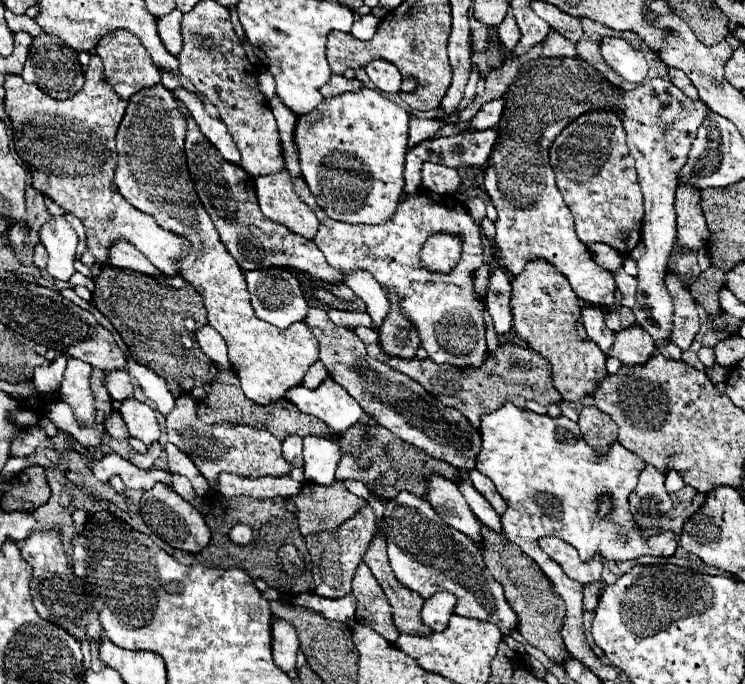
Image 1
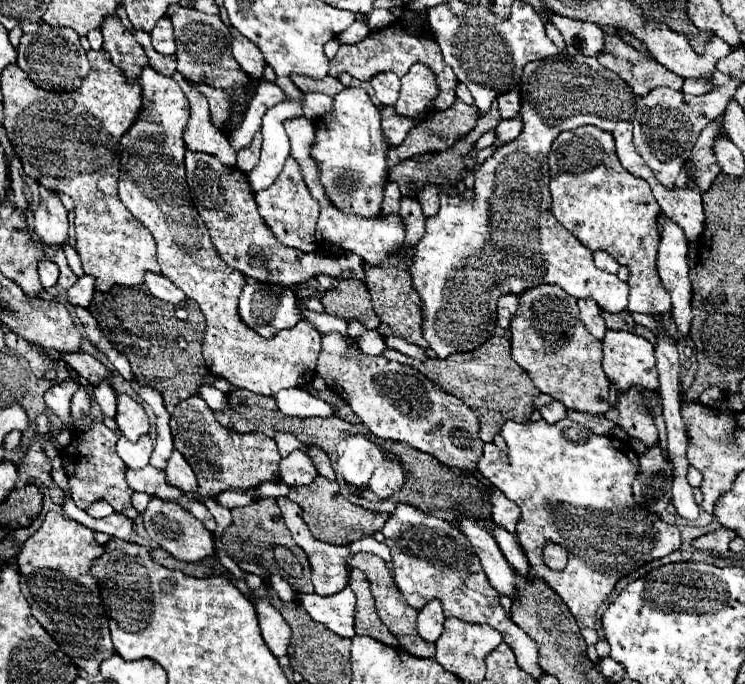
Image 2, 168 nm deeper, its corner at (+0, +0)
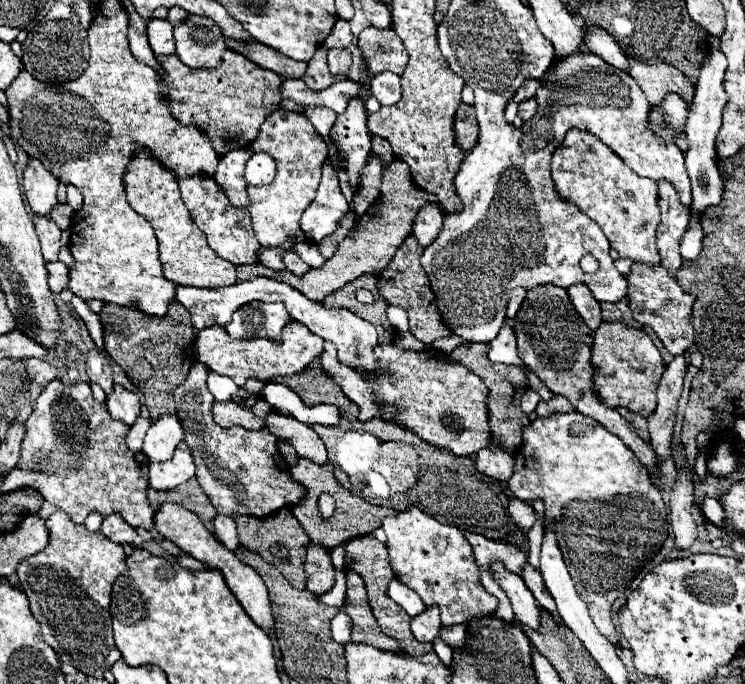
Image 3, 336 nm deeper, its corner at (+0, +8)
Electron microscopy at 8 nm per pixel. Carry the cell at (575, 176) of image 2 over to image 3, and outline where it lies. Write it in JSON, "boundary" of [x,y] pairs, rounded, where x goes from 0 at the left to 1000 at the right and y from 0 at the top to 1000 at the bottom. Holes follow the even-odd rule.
{"boundary":[[[766,187],[756,205],[756,211],[742,222],[740,234],[740,260],[748,284],[756,292],[769,295],[785,316],[804,327],[809,342],[815,345],[823,365],[831,368],[831,377],[844,377],[850,383],[885,389],[885,368],[879,360],[879,333],[885,330],[885,275],[879,263],[855,257],[828,225],[817,219],[799,196],[788,190]]]}

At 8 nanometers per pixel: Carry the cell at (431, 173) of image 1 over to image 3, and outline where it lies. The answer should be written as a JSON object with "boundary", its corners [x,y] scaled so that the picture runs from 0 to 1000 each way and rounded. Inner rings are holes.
{"boundary":[[[573,295],[560,310],[560,319],[557,319],[557,327],[554,327],[554,345],[562,351],[562,357],[573,360],[573,357],[579,357],[579,351],[592,336],[592,327],[595,327],[592,301],[587,295]]]}

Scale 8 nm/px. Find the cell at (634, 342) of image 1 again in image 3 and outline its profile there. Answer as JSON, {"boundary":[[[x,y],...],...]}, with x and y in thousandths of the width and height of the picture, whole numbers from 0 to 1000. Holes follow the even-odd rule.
{"boundary":[[[809,471],[796,497],[796,567],[812,594],[839,594],[860,608],[871,608],[882,594],[882,564],[893,544],[893,532],[868,485],[839,477],[834,471]]]}

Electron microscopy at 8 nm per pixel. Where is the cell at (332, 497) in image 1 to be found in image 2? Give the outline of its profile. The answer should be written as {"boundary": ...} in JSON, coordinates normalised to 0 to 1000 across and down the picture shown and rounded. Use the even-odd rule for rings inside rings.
{"boundary":[[[423,696],[423,702],[415,711],[399,711],[399,713],[391,711],[385,728],[404,740],[407,760],[409,760],[409,766],[415,769],[417,781],[426,789],[452,795],[452,798],[471,795],[471,792],[477,792],[477,789],[482,789],[487,784],[501,784],[506,775],[514,772],[517,760],[522,757],[519,751],[503,751],[503,749],[495,749],[495,746],[490,746],[485,740],[471,737],[468,731],[463,731],[455,722],[455,708],[442,705],[434,696]]]}

